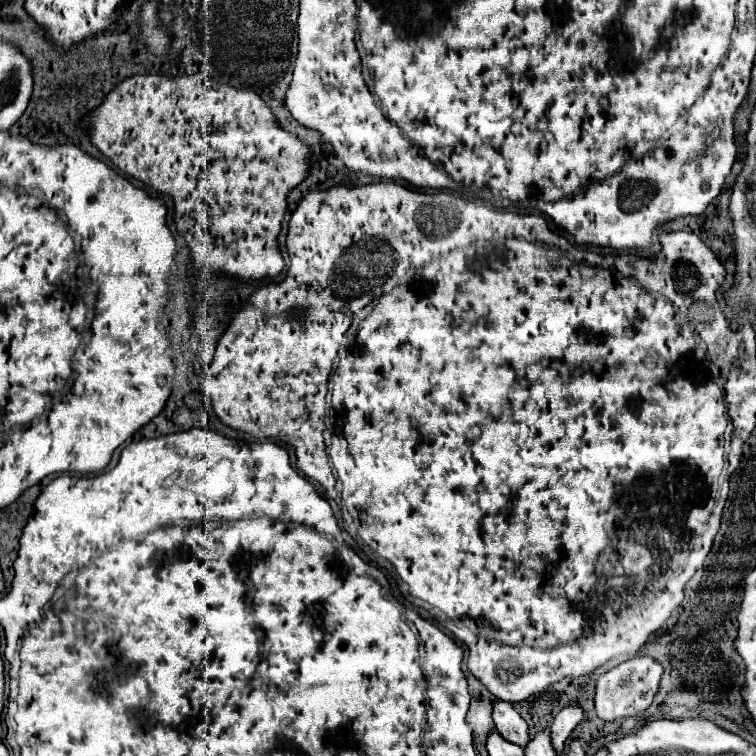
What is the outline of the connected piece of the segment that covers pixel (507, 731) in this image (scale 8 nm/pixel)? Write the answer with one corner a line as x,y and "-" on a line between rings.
495,702
495,710
493,710
493,720
495,720
495,728
497,732
517,744
517,746
525,746
531,738
529,738
529,728
525,724
525,720
515,712
515,708
509,702

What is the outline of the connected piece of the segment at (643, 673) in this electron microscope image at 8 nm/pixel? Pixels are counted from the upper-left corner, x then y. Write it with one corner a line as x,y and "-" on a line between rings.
637,656
627,662
621,662
613,670
605,672
597,680
597,692
595,692
595,712
603,722
615,722
619,718
629,718
645,712
653,696
659,690
659,680
661,680
663,668
659,662
655,662
651,656

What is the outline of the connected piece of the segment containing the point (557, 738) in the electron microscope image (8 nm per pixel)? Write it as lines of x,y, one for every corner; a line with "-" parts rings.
579,706
563,708
563,710
557,714
557,718
555,718
553,726
551,726
551,744
553,744
553,748
555,748
557,754
563,752
565,740
571,736
573,728
575,728
581,720
583,720
583,710
581,710

